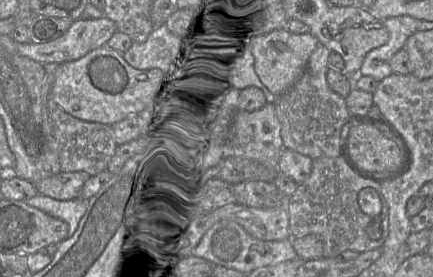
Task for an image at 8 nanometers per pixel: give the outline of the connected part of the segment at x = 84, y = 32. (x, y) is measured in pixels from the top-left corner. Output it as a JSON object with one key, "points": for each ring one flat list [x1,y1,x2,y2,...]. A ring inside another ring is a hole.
{"points":[[106,16,99,19,80,18,73,21,66,34,47,43,18,43,18,54,43,65,76,61,92,50,108,43,118,31,114,21]]}

